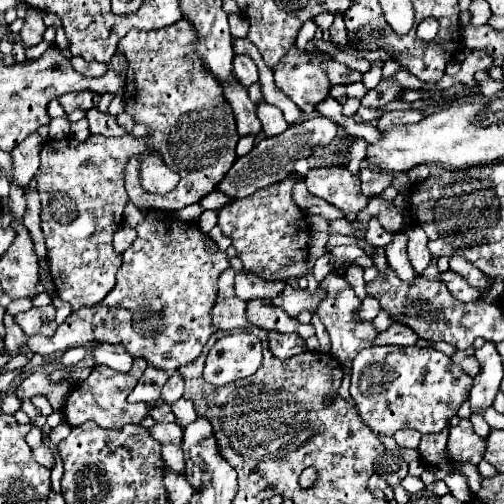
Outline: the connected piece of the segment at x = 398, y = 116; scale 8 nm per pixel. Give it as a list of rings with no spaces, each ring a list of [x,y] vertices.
[[[390,111],[390,113],[384,113],[380,119],[378,119],[378,129],[380,131],[386,131],[390,127],[396,127],[396,125],[406,125],[406,123],[418,123],[422,121],[422,117],[426,117],[424,111]]]

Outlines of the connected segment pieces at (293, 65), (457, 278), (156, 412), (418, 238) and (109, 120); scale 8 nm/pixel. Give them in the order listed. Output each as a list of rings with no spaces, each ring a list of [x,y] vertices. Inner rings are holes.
[[[296,47],[274,67],[274,79],[278,89],[290,97],[306,115],[314,113],[316,105],[328,97],[330,81],[322,73],[322,63],[332,61],[330,55],[320,53],[310,61],[308,53],[300,53]]]
[[[444,271],[444,273],[440,273],[440,277],[446,283],[446,287],[452,293],[452,297],[458,299],[458,301],[462,301],[462,303],[474,303],[480,297],[484,297],[484,295],[490,293],[490,289],[488,291],[478,291],[478,287],[470,287],[466,283],[466,279],[462,279],[462,275],[458,275],[454,271]]]
[[[164,403],[164,405],[156,405],[156,407],[150,411],[150,417],[152,417],[154,421],[170,421],[170,423],[174,423],[174,419],[176,419],[176,417],[172,415],[168,403]]]
[[[412,225],[406,231],[408,231],[410,263],[412,263],[414,271],[420,275],[428,267],[428,263],[430,263],[430,251],[426,247],[426,233],[418,225]]]
[[[96,107],[86,111],[86,119],[90,121],[90,133],[104,135],[104,137],[122,137],[126,135],[126,129],[116,123],[116,117],[100,113]]]

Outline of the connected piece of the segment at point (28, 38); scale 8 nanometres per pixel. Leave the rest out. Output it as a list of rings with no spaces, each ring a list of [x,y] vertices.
[[[28,9],[26,11],[26,17],[24,17],[24,27],[20,29],[20,39],[26,47],[32,47],[32,45],[38,45],[42,41],[42,35],[44,35],[44,21],[42,21],[42,11],[38,9]]]

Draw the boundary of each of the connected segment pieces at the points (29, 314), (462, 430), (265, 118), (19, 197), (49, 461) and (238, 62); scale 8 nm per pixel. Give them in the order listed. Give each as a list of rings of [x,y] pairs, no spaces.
[[[32,307],[26,313],[18,313],[14,321],[22,327],[26,335],[54,335],[56,321],[54,321],[54,307]]]
[[[460,421],[458,427],[450,429],[448,451],[450,451],[450,463],[478,465],[486,451],[486,439],[474,433],[470,421]]]
[[[260,101],[256,107],[256,115],[262,123],[262,131],[270,137],[270,135],[280,135],[282,131],[286,131],[290,125],[284,121],[282,111],[278,111],[278,107],[268,105],[266,101]]]
[[[10,187],[10,211],[16,221],[24,219],[24,213],[26,213],[24,187]]]
[[[42,443],[38,449],[34,449],[34,457],[36,457],[36,461],[38,461],[40,465],[46,465],[48,469],[54,467],[54,457],[52,457],[52,451],[48,449],[46,443]]]
[[[236,55],[234,57],[234,75],[244,87],[250,87],[258,81],[258,67],[248,55]]]

